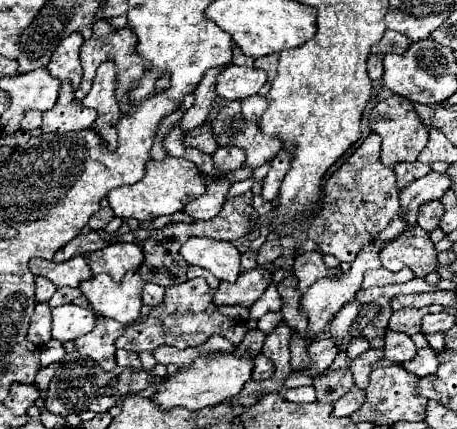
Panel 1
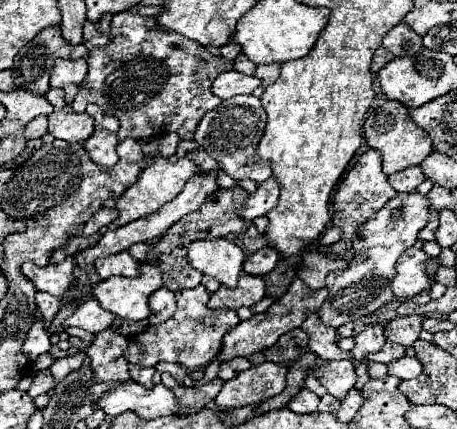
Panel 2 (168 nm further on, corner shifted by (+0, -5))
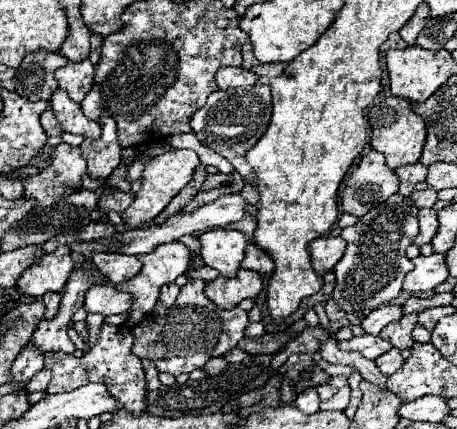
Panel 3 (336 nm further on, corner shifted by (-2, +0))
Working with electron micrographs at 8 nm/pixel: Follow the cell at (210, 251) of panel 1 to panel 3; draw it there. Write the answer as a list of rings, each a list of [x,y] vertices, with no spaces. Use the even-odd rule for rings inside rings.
[[[231,228],[207,230],[199,236],[199,242],[203,246],[203,262],[209,268],[215,268],[219,274],[227,278],[233,278],[237,274],[247,246],[243,232]]]

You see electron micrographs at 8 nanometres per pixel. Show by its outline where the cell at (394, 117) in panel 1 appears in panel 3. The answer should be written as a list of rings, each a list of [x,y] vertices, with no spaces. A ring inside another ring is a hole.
[[[391,96],[391,98],[377,102],[369,110],[369,124],[371,124],[371,146],[385,156],[387,166],[391,170],[405,166],[405,164],[415,164],[419,160],[423,144],[425,144],[427,128],[425,128],[423,118],[413,112],[411,102],[407,98]]]

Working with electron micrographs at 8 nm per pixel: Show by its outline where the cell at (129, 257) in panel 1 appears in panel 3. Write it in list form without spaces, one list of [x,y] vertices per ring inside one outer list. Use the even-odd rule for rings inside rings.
[[[95,252],[93,264],[97,270],[101,270],[113,284],[127,282],[141,270],[141,262],[137,256],[117,254],[117,252]]]

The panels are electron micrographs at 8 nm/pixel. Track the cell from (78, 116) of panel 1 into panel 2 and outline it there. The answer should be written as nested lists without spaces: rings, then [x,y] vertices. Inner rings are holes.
[[[51,89],[47,93],[49,103],[55,107],[49,115],[49,133],[63,141],[85,141],[93,133],[93,117],[87,113],[75,113],[69,103],[65,103],[65,93],[61,89]]]

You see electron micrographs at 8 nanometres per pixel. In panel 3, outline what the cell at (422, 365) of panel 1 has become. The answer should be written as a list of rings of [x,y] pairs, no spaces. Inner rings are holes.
[[[391,348],[391,350],[385,352],[385,356],[381,356],[375,364],[377,364],[377,368],[379,368],[385,376],[391,376],[393,372],[397,372],[397,370],[401,368],[403,358],[401,358],[401,354],[399,354],[397,348]]]

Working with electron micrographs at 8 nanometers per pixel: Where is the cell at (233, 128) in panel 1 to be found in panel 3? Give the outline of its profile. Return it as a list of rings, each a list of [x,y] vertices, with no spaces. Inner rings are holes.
[[[253,84],[235,90],[217,90],[207,98],[207,104],[193,114],[191,130],[197,140],[217,154],[225,156],[233,168],[251,182],[255,180],[253,168],[245,162],[245,152],[257,144],[257,140],[265,134],[271,120],[271,88],[267,84]]]

